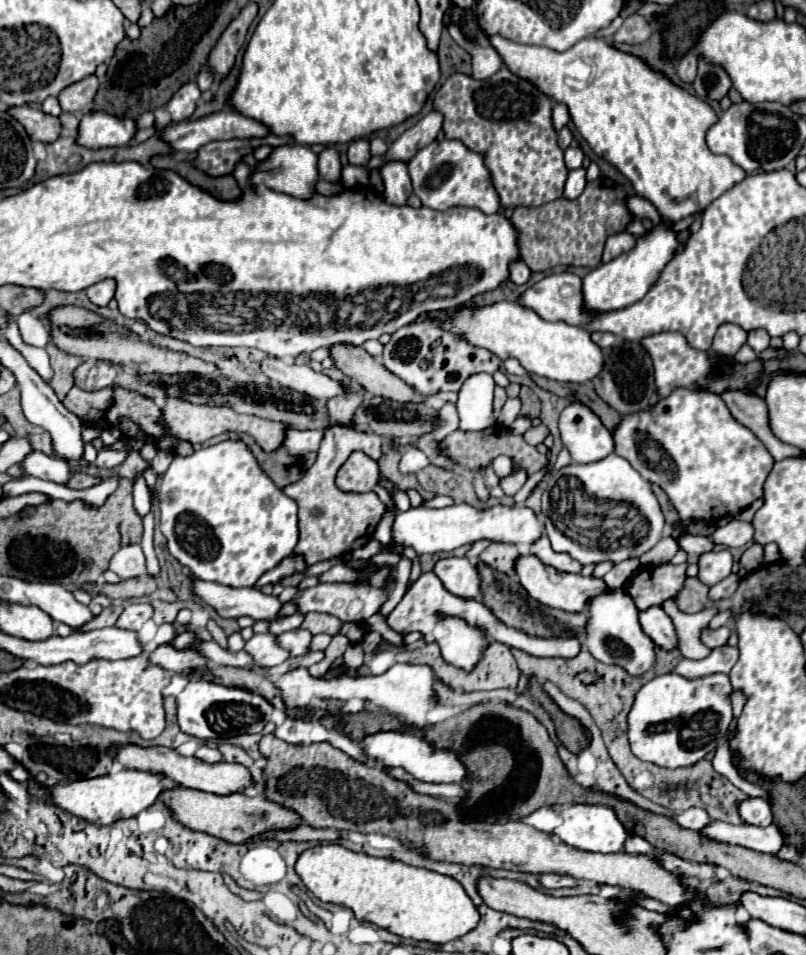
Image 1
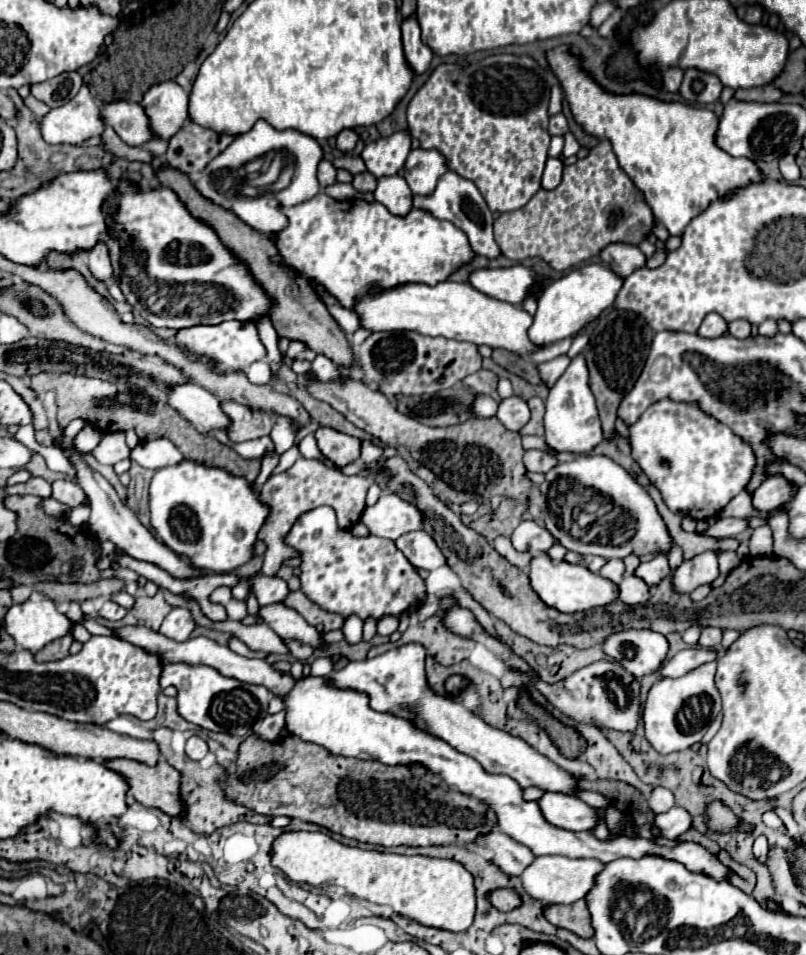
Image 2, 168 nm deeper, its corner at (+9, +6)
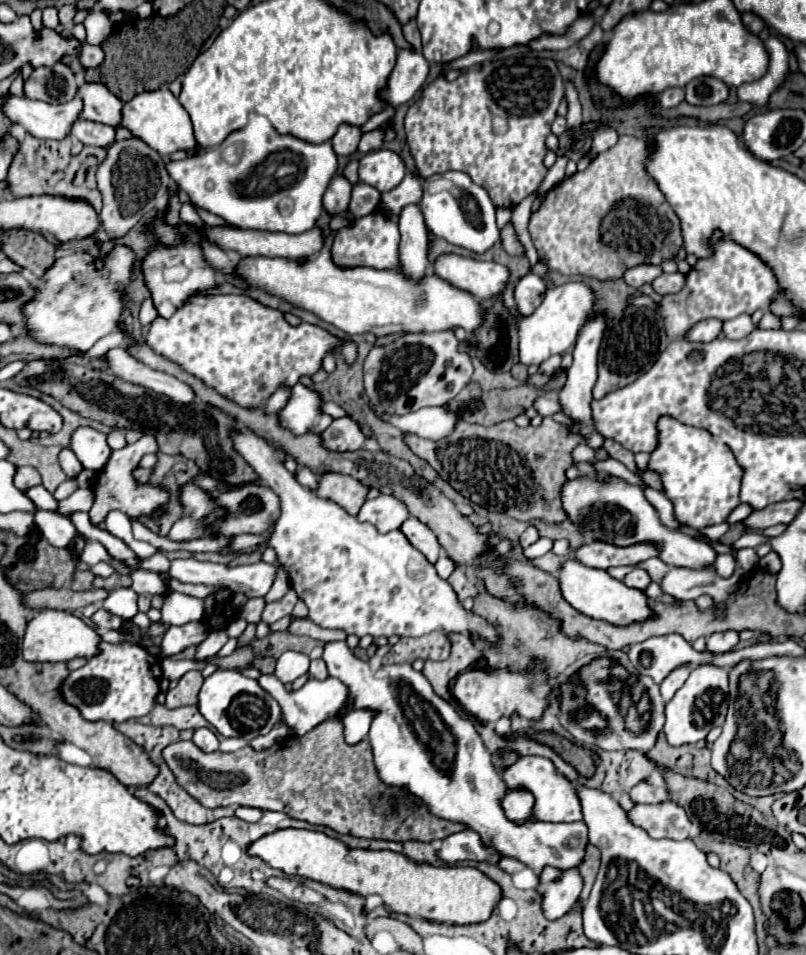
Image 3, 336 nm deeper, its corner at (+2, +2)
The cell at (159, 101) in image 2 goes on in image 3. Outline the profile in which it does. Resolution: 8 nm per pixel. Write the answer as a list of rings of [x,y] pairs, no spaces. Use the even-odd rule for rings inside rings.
[[[165,87],[157,91],[145,91],[137,97],[133,97],[129,103],[125,103],[123,111],[125,127],[139,139],[143,139],[151,149],[155,149],[159,155],[167,157],[173,151],[179,149],[193,149],[195,137],[193,137],[193,127],[187,111],[179,103],[179,99]]]

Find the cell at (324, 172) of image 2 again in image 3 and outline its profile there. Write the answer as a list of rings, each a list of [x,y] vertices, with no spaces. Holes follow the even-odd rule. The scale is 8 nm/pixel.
[[[335,175],[325,191],[325,197],[323,197],[325,211],[329,215],[343,213],[343,211],[347,211],[349,199],[351,199],[351,183],[343,175]]]

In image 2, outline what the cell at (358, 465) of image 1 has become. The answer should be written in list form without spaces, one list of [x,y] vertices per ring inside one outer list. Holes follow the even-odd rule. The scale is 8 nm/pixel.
[[[320,427],[314,433],[320,451],[330,457],[338,467],[344,467],[360,457],[360,439],[336,431],[332,427]]]

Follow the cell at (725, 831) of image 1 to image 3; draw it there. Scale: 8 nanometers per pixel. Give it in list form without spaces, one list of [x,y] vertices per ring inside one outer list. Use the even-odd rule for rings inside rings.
[[[673,801],[657,805],[635,805],[629,811],[629,819],[633,825],[645,829],[655,839],[683,841],[689,837],[691,829],[685,809]]]

